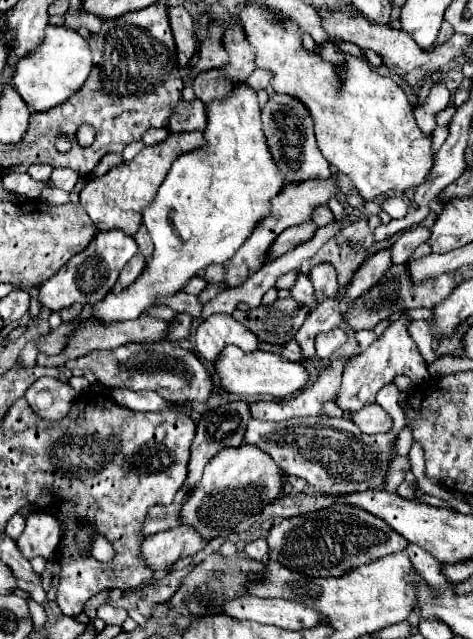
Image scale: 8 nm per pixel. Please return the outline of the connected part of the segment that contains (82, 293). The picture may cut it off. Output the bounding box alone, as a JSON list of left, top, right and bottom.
[38,231,138,311]

